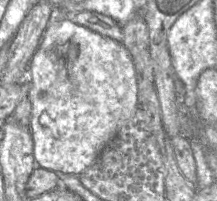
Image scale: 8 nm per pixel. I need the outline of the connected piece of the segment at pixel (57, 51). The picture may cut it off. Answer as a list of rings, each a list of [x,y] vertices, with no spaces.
[[[56,18],[49,22],[40,40],[39,46],[29,63],[25,84],[28,87],[28,94],[32,105],[29,128],[34,142],[35,162],[37,166],[54,172],[79,175],[90,167],[99,157],[101,152],[118,135],[122,127],[135,114],[138,108],[138,87],[135,65],[132,56],[123,45],[123,42],[118,42],[83,26],[76,25],[68,18]]]

